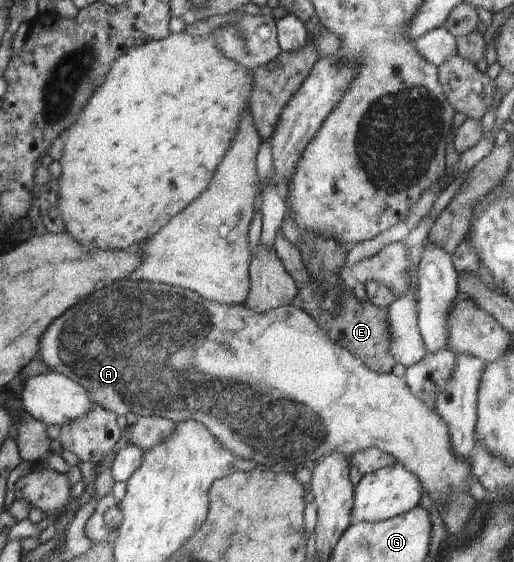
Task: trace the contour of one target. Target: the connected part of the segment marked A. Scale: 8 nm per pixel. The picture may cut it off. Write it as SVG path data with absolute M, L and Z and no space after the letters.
M130 278L113 282L97 290L94 294L80 300L80 306L72 306L64 314L64 328L62 316L48 326L45 334L40 337L37 360L46 363L50 371L62 373L69 379L80 383L87 390L88 396L94 403L111 410L117 416L125 416L132 411L138 417L157 416L170 419L173 423L192 419L201 422L233 455L256 462L258 466L270 468L277 473L285 472L296 474L299 467L310 467L319 458L332 451L340 451L347 457L362 449L376 447L395 457L396 463L412 472L421 483L424 492L427 492L435 501L440 514L443 504L452 493L468 493L466 478L471 473L470 460L457 459L451 451L449 432L443 418L430 408L424 401L416 398L408 388L402 377L390 373L377 373L370 370L361 360L358 360L347 348L334 342L329 335L323 332L320 325L304 310L296 308L293 304L280 305L274 310L255 313L244 305L225 305L202 298L199 294L164 283L146 281L132 281Z

